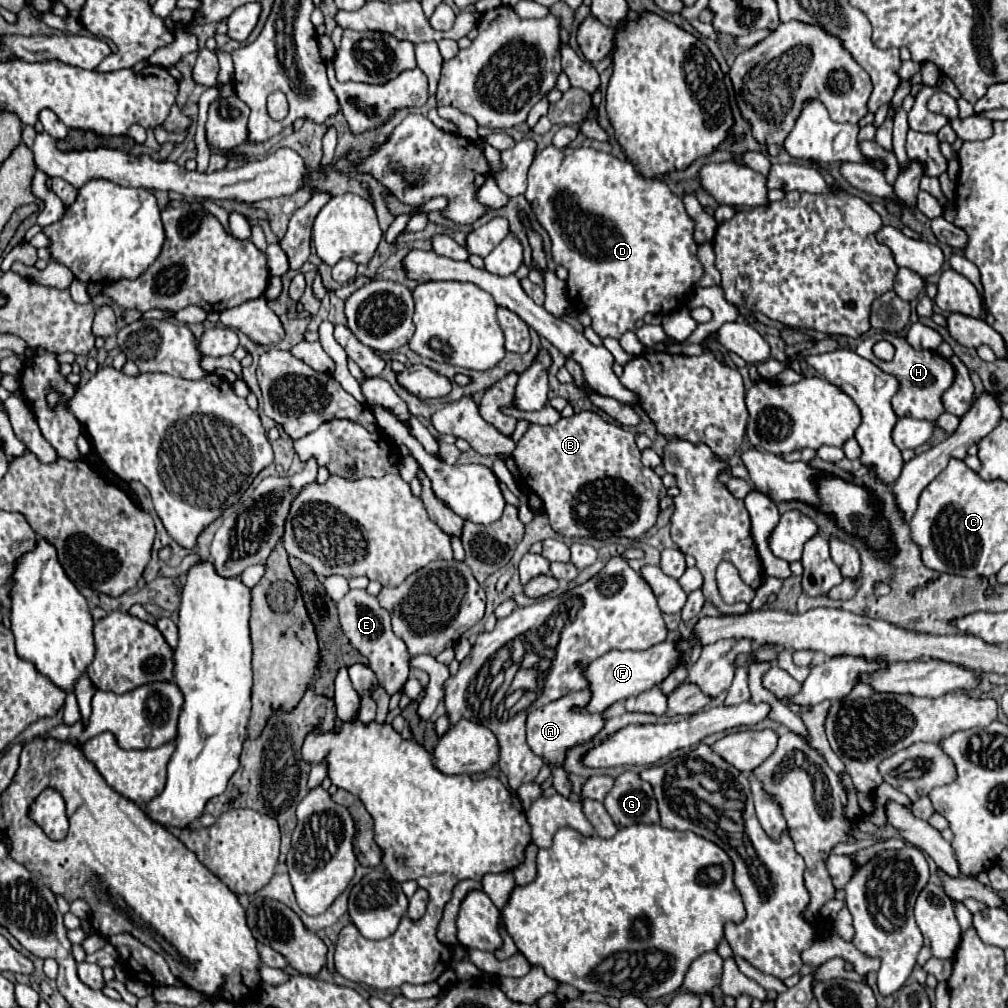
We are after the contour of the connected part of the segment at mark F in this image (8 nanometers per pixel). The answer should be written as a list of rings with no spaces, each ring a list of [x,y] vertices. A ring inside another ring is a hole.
[[[662,641],[650,649],[644,651],[608,651],[602,657],[594,659],[588,665],[582,665],[582,675],[588,681],[590,701],[584,707],[574,707],[574,711],[582,713],[602,713],[606,707],[610,707],[616,701],[624,701],[632,695],[638,695],[654,685],[658,685],[676,665],[678,665],[678,651],[674,647],[674,641]]]

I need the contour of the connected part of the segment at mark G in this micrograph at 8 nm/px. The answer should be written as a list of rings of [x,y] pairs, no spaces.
[[[632,771],[616,777],[614,787],[604,799],[604,807],[618,827],[660,823],[652,785]]]

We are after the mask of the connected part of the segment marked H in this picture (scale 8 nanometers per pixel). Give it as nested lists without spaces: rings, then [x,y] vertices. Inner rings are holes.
[[[878,331],[878,333],[866,337],[856,347],[856,353],[860,357],[872,361],[884,373],[894,375],[898,379],[898,393],[892,397],[892,409],[894,409],[894,413],[898,417],[914,417],[914,419],[924,419],[924,421],[930,421],[930,423],[938,421],[938,417],[944,413],[944,405],[942,405],[940,397],[954,381],[954,369],[944,357],[940,357],[940,355],[936,355],[932,351],[916,351],[916,349],[912,349],[908,345],[908,341],[902,335],[886,333],[886,331]],[[880,339],[886,339],[896,347],[896,355],[894,355],[892,361],[882,361],[872,353],[872,345],[876,341],[880,341]]]

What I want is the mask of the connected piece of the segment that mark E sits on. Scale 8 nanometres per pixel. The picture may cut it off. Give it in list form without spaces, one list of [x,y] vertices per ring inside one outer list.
[[[350,589],[338,601],[338,615],[340,615],[342,631],[346,633],[350,643],[354,643],[354,647],[358,647],[358,651],[368,659],[370,667],[374,669],[374,673],[378,677],[378,683],[390,693],[400,691],[408,679],[412,655],[408,653],[406,643],[392,633],[388,611],[382,609],[378,605],[378,599],[368,595],[364,589]]]

